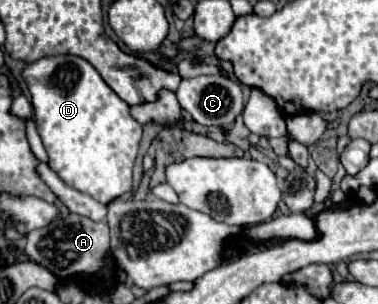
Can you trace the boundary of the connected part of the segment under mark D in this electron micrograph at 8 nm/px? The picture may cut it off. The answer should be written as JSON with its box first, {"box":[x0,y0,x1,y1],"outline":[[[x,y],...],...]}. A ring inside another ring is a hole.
{"box":[22,55,142,205],"outline":[[[52,55],[32,61],[24,67],[22,77],[32,95],[36,111],[36,129],[48,153],[48,167],[72,189],[108,205],[132,189],[132,167],[142,139],[142,125],[130,115],[130,107],[100,77],[100,73],[82,57]]]}

